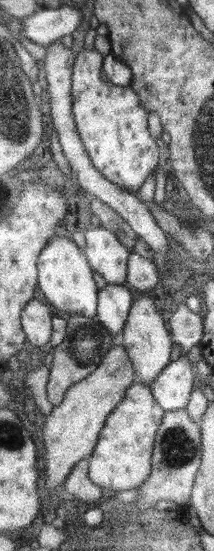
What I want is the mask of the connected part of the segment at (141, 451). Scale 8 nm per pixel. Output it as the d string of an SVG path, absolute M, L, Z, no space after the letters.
M132 383L125 390L123 399L107 415L93 451L86 458L87 477L91 483L113 492L139 487L149 476L154 435L162 415L163 411L153 400L149 388L141 383Z

